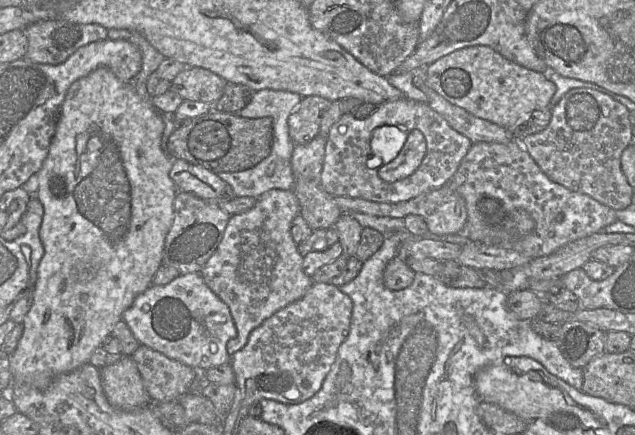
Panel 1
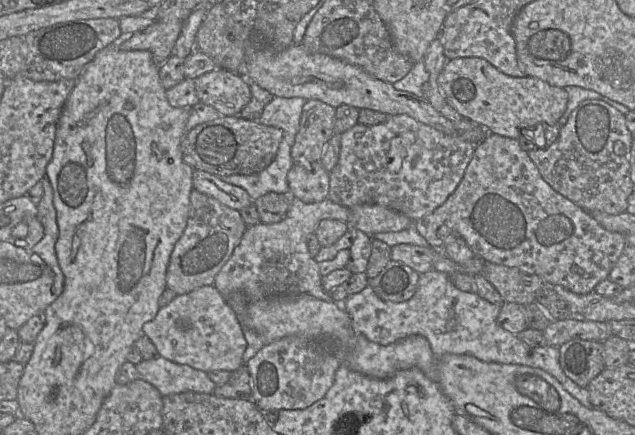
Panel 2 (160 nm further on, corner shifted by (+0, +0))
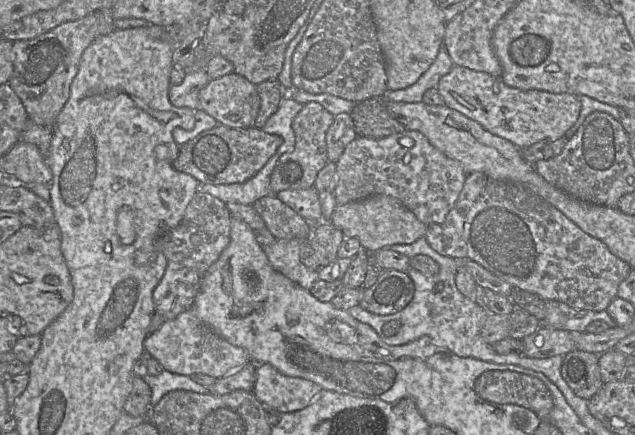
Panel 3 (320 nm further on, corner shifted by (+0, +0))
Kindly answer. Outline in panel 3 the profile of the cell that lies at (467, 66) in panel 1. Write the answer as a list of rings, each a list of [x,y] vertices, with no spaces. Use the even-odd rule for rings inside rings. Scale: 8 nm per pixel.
[[[454,65],[436,86],[444,105],[478,122],[490,133],[510,141],[519,149],[541,140],[556,140],[575,124],[581,111],[578,96],[507,86],[501,77]]]

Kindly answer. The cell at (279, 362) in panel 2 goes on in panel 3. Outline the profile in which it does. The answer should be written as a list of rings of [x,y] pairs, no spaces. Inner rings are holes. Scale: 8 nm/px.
[[[268,363],[257,365],[256,376],[253,389],[255,397],[264,406],[272,407],[281,413],[306,408],[322,390],[322,387],[314,382],[286,376]]]

